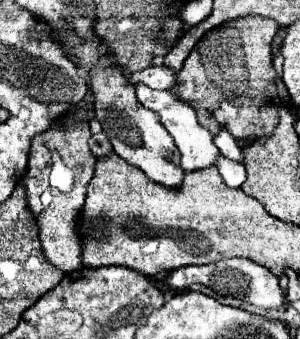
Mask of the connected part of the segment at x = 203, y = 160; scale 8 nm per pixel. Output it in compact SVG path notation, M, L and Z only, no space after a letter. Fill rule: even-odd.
M136 86L136 98L138 98L138 102L142 106L146 106L148 110L152 110L152 112L156 112L160 116L162 126L174 138L174 144L178 146L178 150L182 154L182 168L186 172L194 172L194 170L216 166L216 160L220 156L220 150L214 146L212 134L198 124L196 112L192 110L190 104L180 102L174 94L170 94L166 90L150 90L148 86Z

